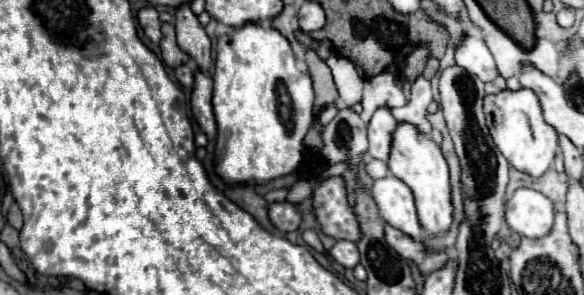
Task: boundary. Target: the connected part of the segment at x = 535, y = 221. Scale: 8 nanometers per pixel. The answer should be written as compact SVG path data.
M520 188L506 204L506 222L520 236L542 238L552 230L554 204L542 192Z

